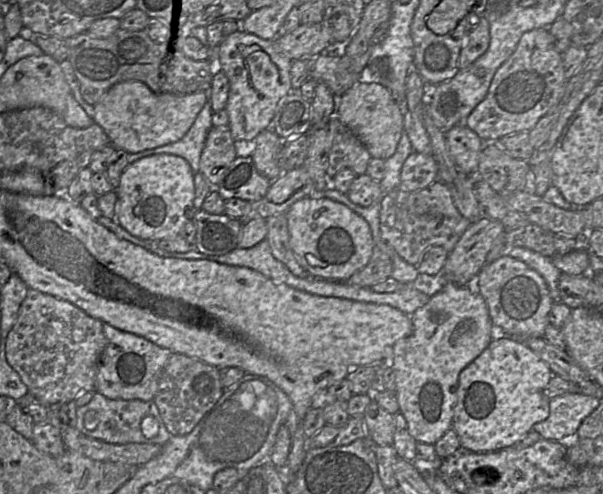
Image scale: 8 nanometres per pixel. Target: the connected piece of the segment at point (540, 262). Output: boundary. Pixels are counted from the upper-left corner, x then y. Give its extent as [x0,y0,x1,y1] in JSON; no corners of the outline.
[503,243,562,301]

